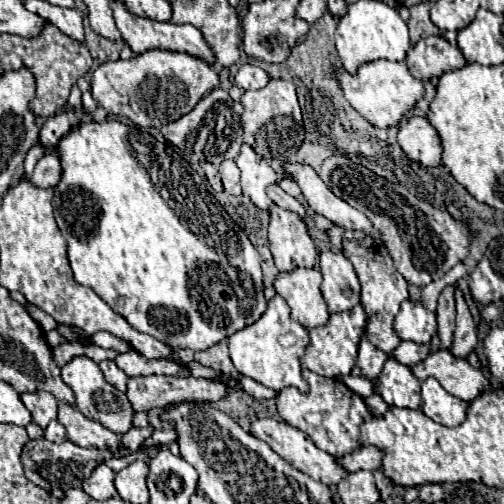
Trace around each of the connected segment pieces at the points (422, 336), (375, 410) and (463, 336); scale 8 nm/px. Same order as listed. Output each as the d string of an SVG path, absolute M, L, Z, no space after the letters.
M408 298L402 302L394 320L394 330L400 340L412 340L416 344L428 344L436 334L436 314L422 306L420 300Z
M374 394L374 396L370 396L370 398L366 398L366 406L372 410L372 414L374 416L382 416L390 406L382 400L382 396L378 396L378 394Z
M454 286L454 300L456 300L456 330L454 330L454 344L452 344L450 352L454 356L466 358L476 348L476 342L478 342L476 324L472 320L464 294L458 286Z

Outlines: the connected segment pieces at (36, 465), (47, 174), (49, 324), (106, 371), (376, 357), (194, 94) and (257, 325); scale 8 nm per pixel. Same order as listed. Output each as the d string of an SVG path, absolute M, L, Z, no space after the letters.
M40 438L40 440L30 440L24 446L22 464L28 480L32 480L36 486L42 486L48 490L56 490L56 488L70 490L70 488L82 488L82 482L92 474L96 464L102 464L102 460L114 458L114 452L116 450L100 452L96 448L80 448L72 442L54 444L54 442L48 442L46 438Z
M46 154L38 160L32 174L32 182L40 188L50 188L60 182L60 176L62 176L62 166L58 154Z
M26 304L26 310L28 310L28 314L42 326L44 332L50 332L50 330L56 328L56 320L54 320L50 314L46 314L44 310L40 310L38 306L34 306L34 304Z
M110 360L100 362L100 370L102 370L106 382L110 382L112 386L116 386L120 392L126 392L128 376L124 374L124 370L120 370L120 368L118 368L114 362L110 362Z
M364 336L362 338L362 342L360 342L360 346L358 346L358 362L356 362L356 366L360 368L360 372L362 372L362 376L366 378L366 380L376 380L378 376L380 376L380 372L382 372L382 366L384 366L384 362L388 360L388 354L384 354L384 352L380 352L376 346L372 346L370 342L368 342L368 338Z
M148 50L130 60L104 62L94 70L90 92L108 116L126 116L140 128L160 128L188 114L200 98L218 86L218 72L184 52Z
M276 294L272 300L268 300L268 308L260 316L260 320L234 332L228 338L230 358L232 358L234 366L238 368L238 372L242 372L244 376L248 376L248 378L272 388L272 390L280 392L282 388L294 386L302 394L308 392L308 384L302 376L300 358L302 358L308 342L310 342L308 330L290 318L288 304L280 294Z

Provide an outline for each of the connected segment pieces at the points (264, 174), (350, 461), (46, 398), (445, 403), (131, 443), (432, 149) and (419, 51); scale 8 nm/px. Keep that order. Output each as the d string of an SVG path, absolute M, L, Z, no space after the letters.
M242 144L242 150L240 150L240 156L236 158L236 164L242 172L244 196L248 196L256 208L270 210L272 200L266 196L266 188L278 180L276 172L248 144Z
M362 446L354 454L338 458L340 466L344 466L348 472L358 472L358 470L378 470L382 466L382 456L384 450L376 446Z
M44 390L26 392L26 394L20 394L20 398L22 398L24 406L32 412L34 422L36 422L40 428L46 428L48 422L56 418L58 400L56 400L50 392L44 392Z
M436 378L422 382L422 412L444 426L458 426L466 420L468 402L448 394Z
M130 428L124 436L122 436L122 448L118 450L118 456L128 456L130 452L136 452L140 448L140 442L144 442L148 436L152 434L152 428Z
M412 116L400 124L398 144L410 160L434 168L442 164L442 142L426 118Z
M430 36L410 48L406 64L412 76L416 76L418 80L430 80L440 78L444 72L466 66L466 58L462 56L458 46L452 46L440 36Z

